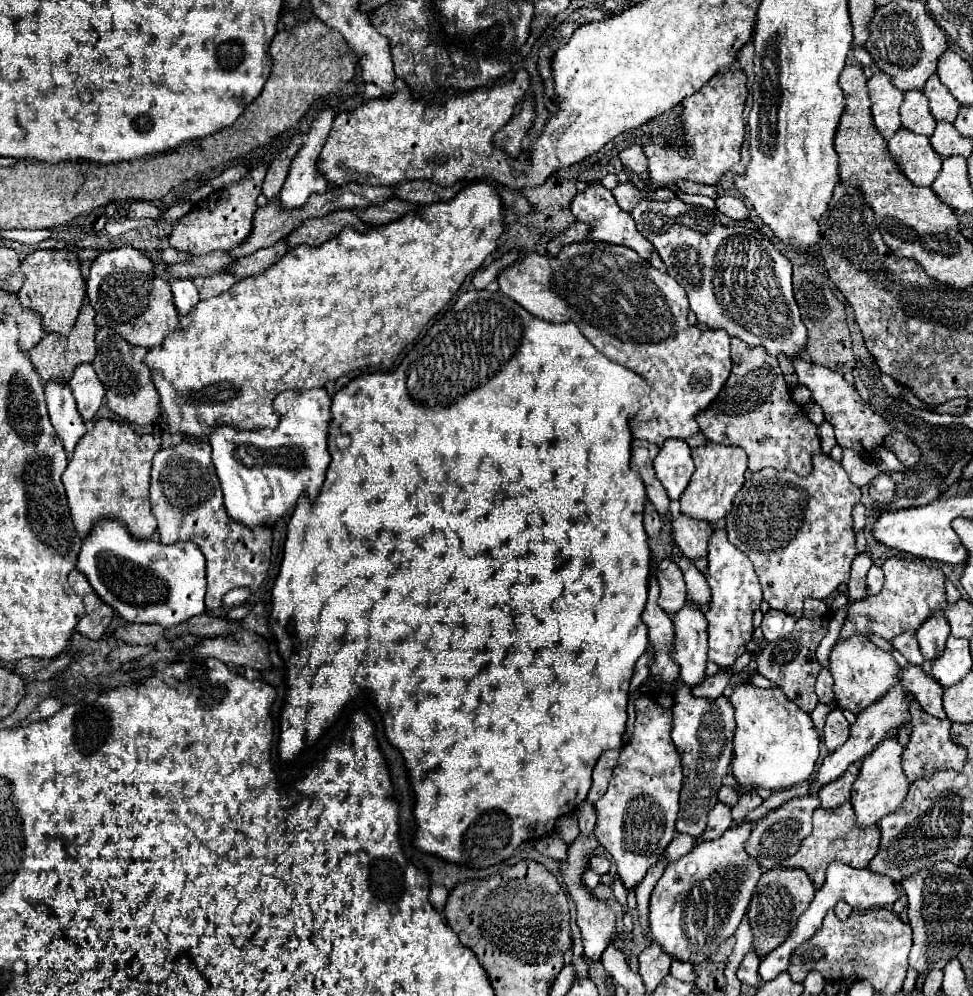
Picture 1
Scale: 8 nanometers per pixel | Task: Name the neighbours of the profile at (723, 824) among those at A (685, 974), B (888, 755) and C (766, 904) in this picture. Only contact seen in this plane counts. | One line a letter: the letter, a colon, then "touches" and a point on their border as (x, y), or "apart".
A: apart
B: apart
C: apart

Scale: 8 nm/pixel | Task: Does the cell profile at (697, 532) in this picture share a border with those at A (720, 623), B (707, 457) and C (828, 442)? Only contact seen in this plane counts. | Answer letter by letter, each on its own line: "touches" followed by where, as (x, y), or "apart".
A: touches (708, 542)
B: touches (696, 518)
C: apart

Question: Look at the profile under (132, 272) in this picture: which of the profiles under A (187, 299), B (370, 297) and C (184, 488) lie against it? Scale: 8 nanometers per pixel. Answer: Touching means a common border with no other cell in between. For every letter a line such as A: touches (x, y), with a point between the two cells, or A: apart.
A: touches (173, 301)
B: touches (167, 335)
C: apart

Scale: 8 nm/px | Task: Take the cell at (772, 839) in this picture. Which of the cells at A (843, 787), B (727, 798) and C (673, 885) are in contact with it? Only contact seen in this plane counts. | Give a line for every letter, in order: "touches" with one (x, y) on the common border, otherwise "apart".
A: touches (819, 799)
B: apart
C: touches (746, 850)

